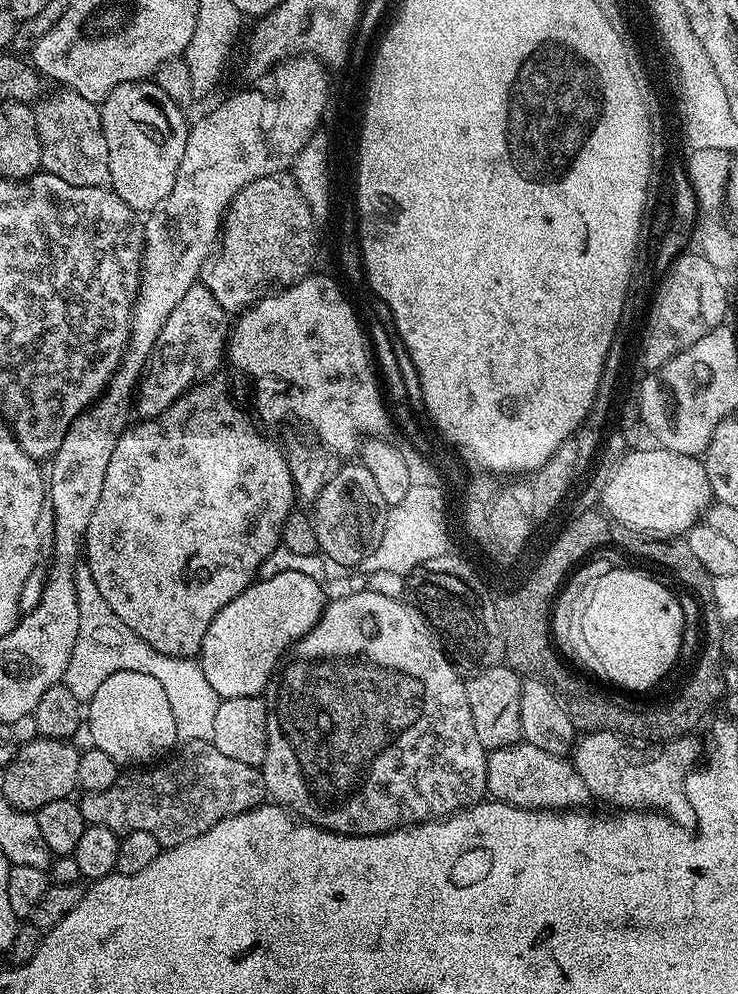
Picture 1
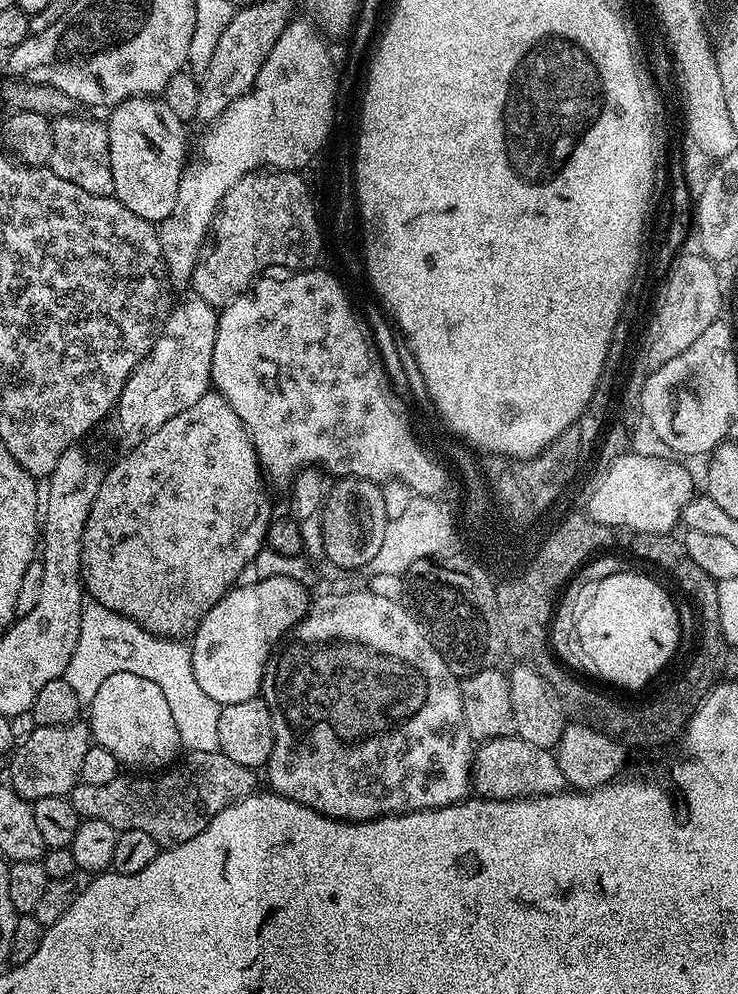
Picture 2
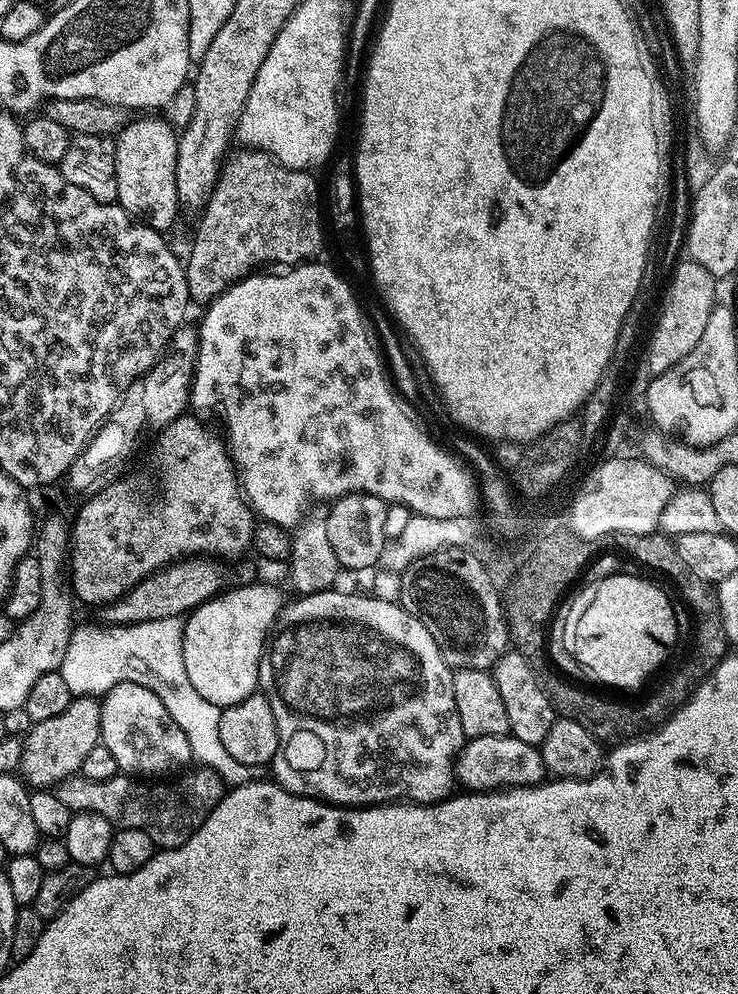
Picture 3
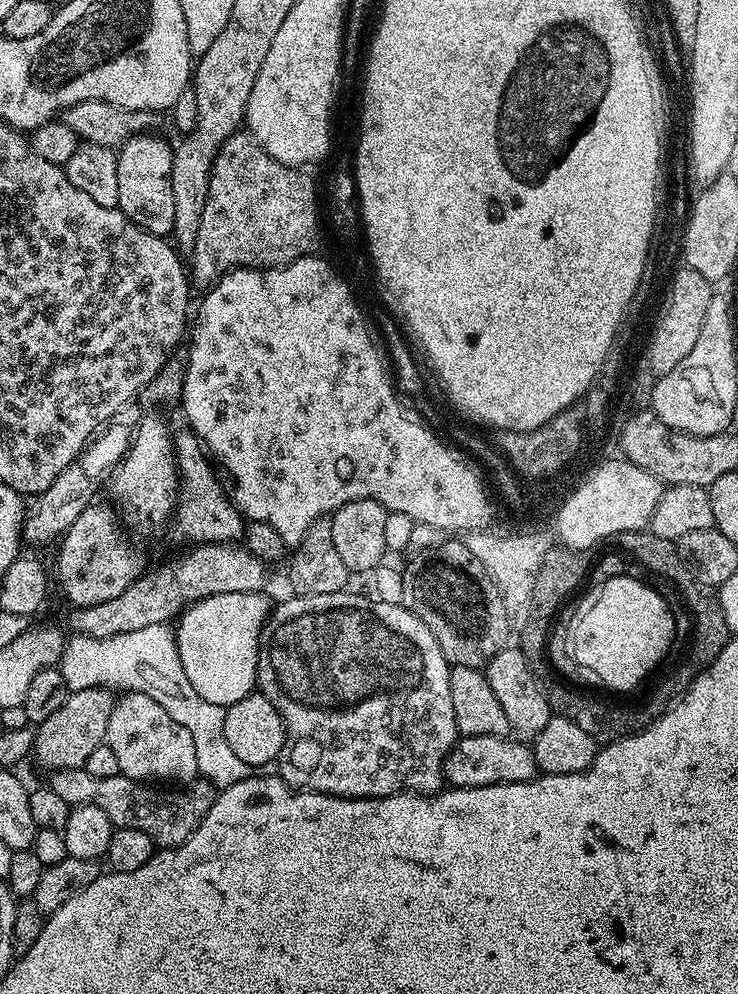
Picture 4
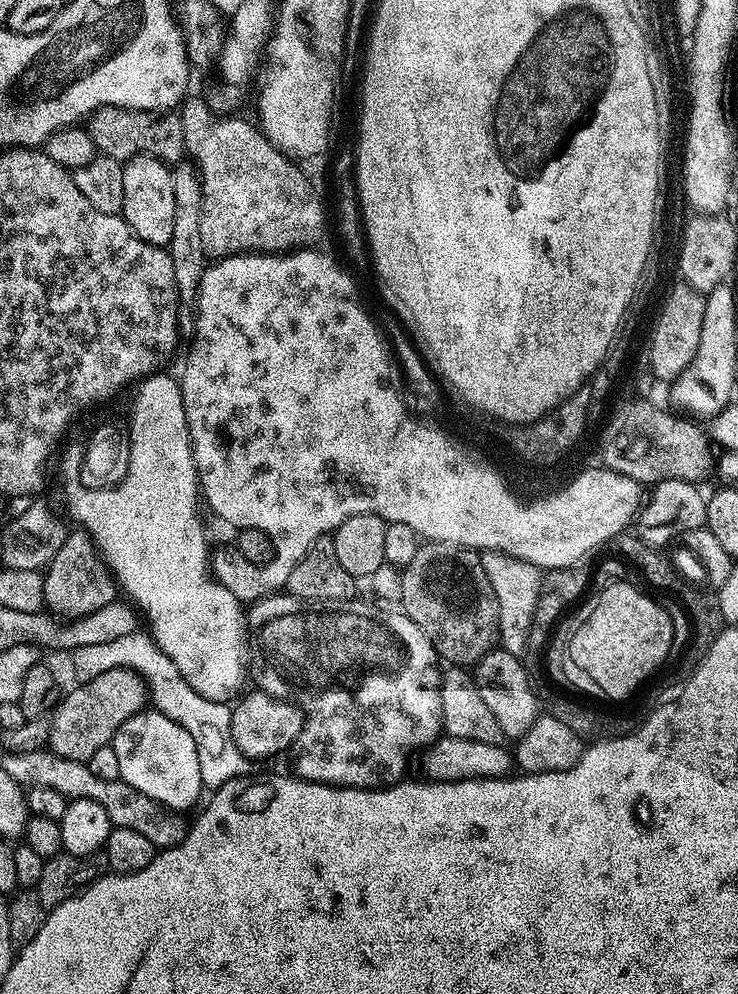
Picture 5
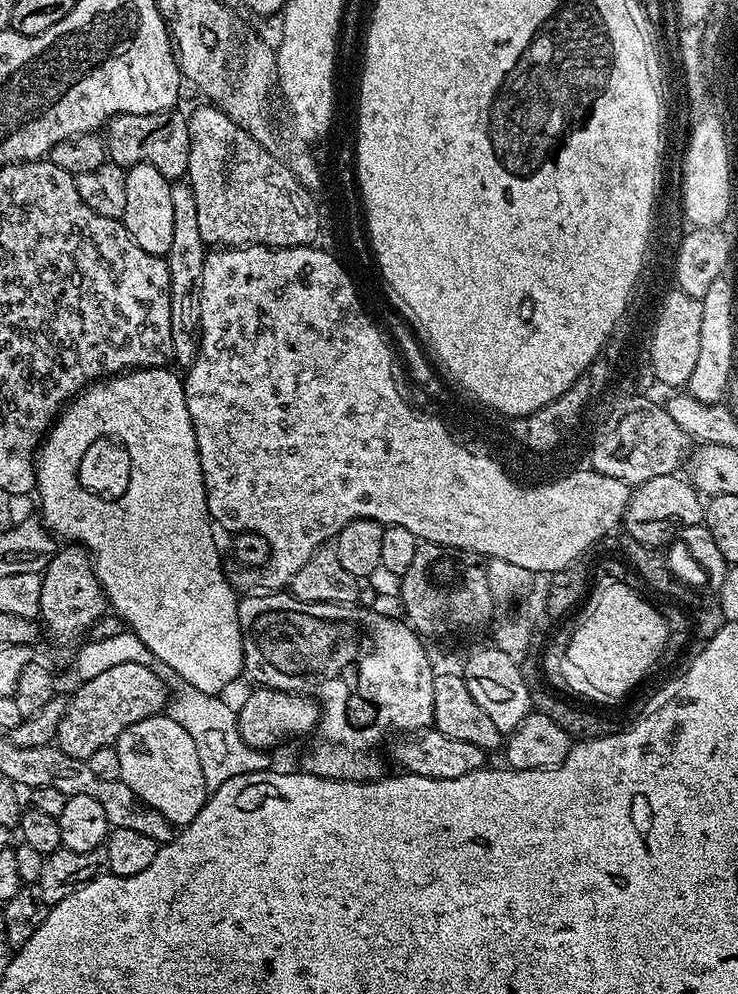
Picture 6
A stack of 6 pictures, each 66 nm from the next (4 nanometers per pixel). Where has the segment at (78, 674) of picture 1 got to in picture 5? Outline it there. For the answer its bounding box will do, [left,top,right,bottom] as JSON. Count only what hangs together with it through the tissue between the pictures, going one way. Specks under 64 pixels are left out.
[71,630,253,790]

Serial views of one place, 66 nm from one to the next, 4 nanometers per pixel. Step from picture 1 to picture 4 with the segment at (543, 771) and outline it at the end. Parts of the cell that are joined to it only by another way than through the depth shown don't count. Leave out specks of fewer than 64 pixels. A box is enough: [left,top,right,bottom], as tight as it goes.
[444,736,537,788]

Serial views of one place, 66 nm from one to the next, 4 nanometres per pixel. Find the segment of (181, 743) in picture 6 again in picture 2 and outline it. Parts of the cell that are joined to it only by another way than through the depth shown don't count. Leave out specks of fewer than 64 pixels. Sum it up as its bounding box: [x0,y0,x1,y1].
[86,674,182,770]

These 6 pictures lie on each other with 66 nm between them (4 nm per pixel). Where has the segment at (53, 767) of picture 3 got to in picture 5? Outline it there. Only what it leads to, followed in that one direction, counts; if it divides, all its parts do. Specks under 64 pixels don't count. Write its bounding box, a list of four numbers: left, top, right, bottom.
[47,668,146,762]

